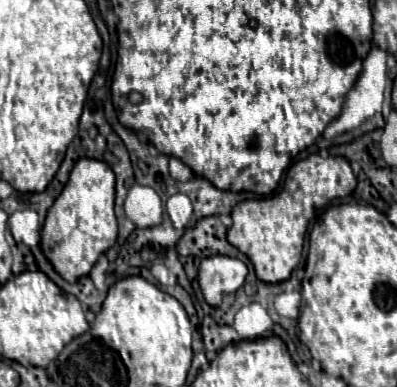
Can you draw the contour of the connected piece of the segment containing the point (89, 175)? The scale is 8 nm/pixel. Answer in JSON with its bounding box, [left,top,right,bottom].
[41,159,117,283]

